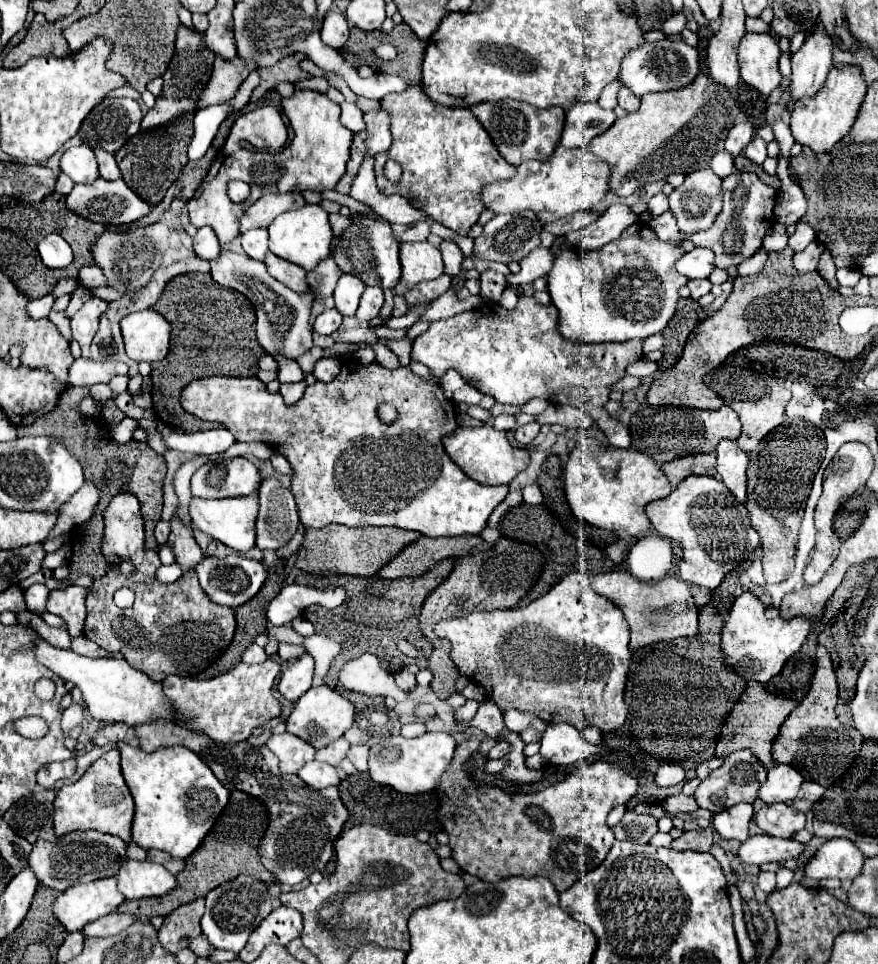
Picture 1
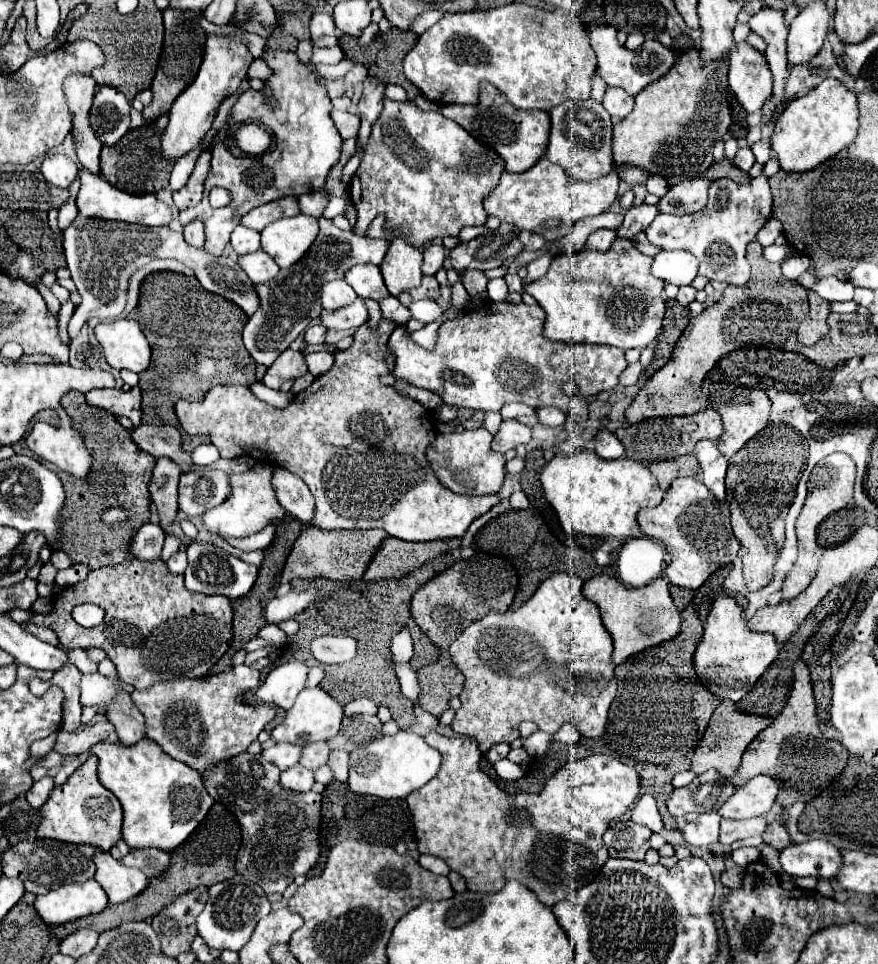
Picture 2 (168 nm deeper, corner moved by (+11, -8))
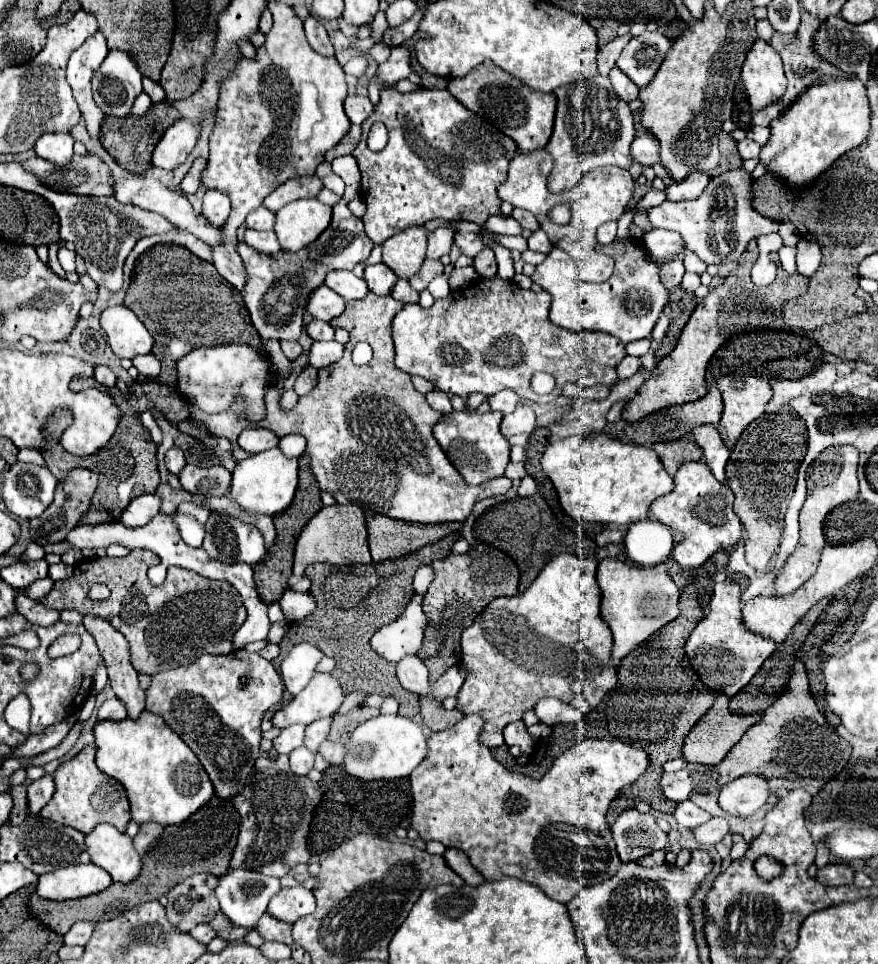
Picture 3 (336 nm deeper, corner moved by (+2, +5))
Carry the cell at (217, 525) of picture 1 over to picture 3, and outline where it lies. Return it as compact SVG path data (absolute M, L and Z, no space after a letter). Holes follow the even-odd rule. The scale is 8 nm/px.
M275 447L269 451L255 453L237 463L233 471L231 495L249 513L275 515L289 507L295 495L295 487L297 487L297 459L283 455L281 449Z

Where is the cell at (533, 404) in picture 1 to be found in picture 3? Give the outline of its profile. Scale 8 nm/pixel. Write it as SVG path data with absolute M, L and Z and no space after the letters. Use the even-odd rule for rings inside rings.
M503 389L503 391L495 393L495 395L491 395L489 401L491 401L491 409L493 409L493 411L511 413L511 411L515 409L515 405L519 403L519 397L517 397L517 393L511 391L511 389Z

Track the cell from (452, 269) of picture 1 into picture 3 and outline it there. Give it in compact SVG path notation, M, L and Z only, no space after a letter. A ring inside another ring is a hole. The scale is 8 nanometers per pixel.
M437 227L435 231L427 233L427 259L439 259L447 255L453 245L453 233L447 227Z

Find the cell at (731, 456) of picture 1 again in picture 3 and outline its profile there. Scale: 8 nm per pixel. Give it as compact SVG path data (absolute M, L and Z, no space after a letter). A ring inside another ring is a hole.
M701 425L693 429L697 445L703 449L705 463L709 465L711 473L719 483L725 483L725 465L729 461L729 449L723 445L719 431L713 425Z

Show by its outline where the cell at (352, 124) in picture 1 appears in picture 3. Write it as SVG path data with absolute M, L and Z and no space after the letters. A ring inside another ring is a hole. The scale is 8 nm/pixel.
M347 95L345 97L345 113L351 123L361 125L373 111L375 111L375 107L369 101L369 97L363 97L363 95Z

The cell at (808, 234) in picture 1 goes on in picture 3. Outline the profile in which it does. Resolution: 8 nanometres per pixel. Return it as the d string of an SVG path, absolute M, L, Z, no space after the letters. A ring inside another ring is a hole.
M777 233L765 235L765 237L759 237L759 239L757 239L759 253L763 253L763 255L769 255L769 253L773 253L773 251L779 251L781 245L783 245L783 241L781 241L781 237L779 237Z

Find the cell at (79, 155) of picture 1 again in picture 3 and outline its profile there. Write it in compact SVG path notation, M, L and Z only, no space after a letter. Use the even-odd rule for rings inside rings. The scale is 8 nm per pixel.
M45 133L37 139L33 151L55 165L67 165L73 157L73 137L69 133Z

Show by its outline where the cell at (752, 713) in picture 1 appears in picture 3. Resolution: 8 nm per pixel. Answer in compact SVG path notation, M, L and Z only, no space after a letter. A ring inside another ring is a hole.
M717 695L713 707L695 723L695 727L689 731L689 735L683 741L683 759L687 763L699 763L699 765L717 765L727 753L729 749L745 735L745 731L755 725L761 719L761 713L757 715L733 715L729 711L729 699L725 699L723 695Z

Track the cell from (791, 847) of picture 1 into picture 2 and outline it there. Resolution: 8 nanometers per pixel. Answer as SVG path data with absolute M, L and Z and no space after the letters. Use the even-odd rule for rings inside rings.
M808 840L780 850L782 870L792 876L834 878L840 870L840 850L826 840Z

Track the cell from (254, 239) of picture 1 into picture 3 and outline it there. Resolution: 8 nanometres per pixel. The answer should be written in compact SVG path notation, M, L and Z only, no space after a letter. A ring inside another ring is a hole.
M259 207L257 211L251 211L247 215L247 221L245 221L247 227L251 229L261 229L261 231L271 231L273 225L275 225L275 213L265 209L265 207Z

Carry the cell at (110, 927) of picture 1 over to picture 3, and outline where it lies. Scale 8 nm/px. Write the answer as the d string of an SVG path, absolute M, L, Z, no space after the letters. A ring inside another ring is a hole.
M77 921L67 931L67 935L63 935L63 943L67 943L67 945L85 945L89 941L91 933L93 933L93 923L89 923L89 921Z

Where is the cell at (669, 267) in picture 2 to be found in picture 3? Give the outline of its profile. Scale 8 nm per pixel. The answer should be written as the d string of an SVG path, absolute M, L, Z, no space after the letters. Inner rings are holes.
M651 229L643 235L643 245L655 259L673 259L683 251L681 235L667 229Z

